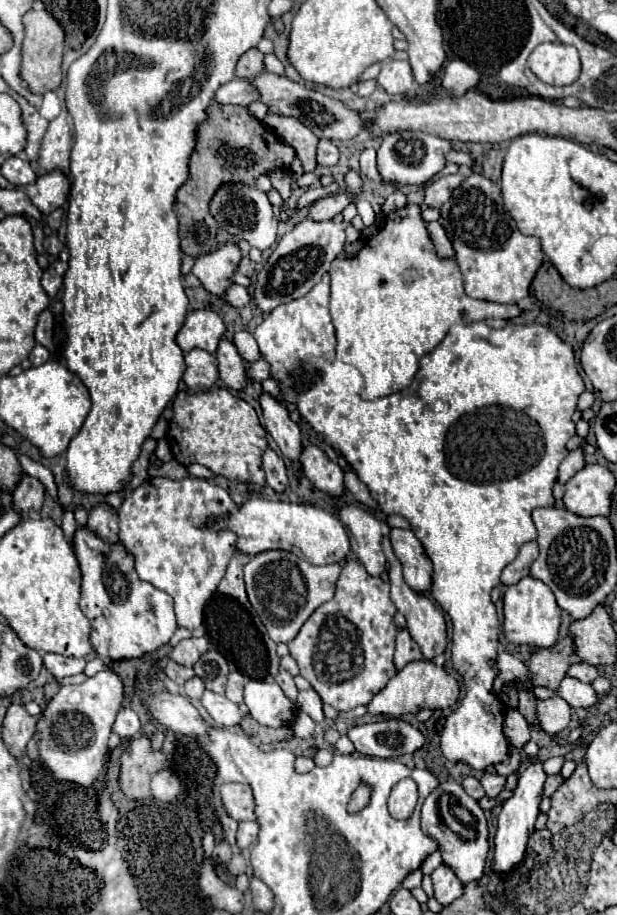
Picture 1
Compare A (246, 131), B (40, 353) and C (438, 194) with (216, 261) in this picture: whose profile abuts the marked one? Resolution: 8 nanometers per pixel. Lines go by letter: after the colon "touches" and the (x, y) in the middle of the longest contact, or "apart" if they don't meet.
A: touches (207, 253)
B: apart
C: apart

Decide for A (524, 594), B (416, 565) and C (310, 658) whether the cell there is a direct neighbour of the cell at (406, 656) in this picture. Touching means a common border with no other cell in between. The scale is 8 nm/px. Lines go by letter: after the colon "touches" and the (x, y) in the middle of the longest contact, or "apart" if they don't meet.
A: apart
B: apart
C: touches (394, 651)

